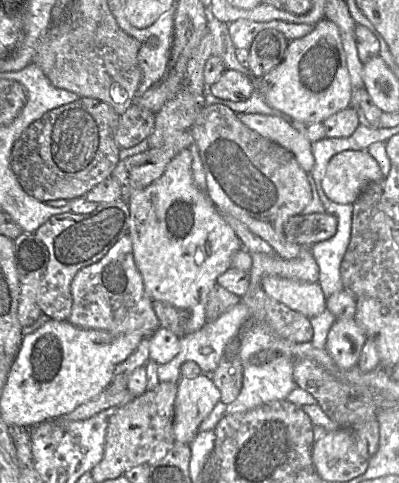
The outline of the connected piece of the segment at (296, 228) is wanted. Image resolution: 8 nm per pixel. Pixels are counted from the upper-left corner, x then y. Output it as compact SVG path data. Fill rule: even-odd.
M326 212L290 217L283 226L287 240L311 247L335 235L337 218Z

